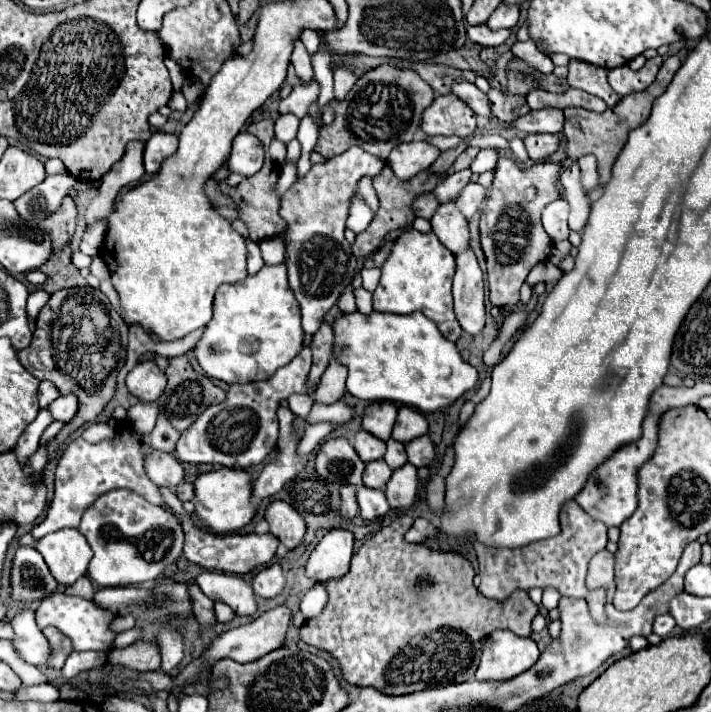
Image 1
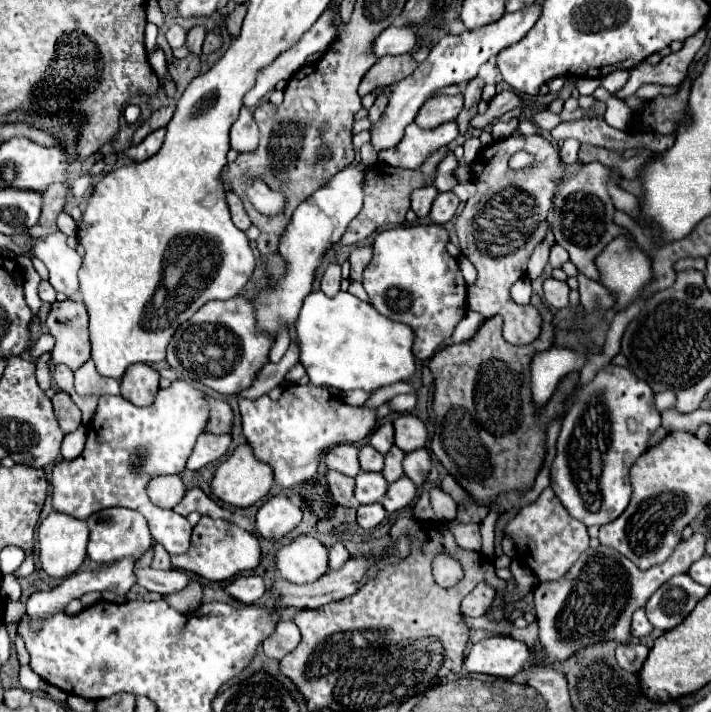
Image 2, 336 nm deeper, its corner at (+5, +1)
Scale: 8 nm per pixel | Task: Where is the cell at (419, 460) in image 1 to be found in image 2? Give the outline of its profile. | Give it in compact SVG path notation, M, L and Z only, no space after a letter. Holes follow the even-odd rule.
M426 448L412 450L404 456L404 474L416 484L422 486L430 472L430 454Z

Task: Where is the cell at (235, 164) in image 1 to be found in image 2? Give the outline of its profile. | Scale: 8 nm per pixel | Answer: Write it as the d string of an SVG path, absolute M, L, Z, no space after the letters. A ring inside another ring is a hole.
M242 108L238 120L230 128L230 146L236 152L254 152L258 148L260 132L250 108Z

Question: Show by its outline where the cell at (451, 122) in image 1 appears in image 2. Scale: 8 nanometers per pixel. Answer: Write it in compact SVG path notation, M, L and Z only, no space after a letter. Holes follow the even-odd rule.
M438 94L434 98L430 98L418 112L416 116L416 124L424 130L434 130L450 120L454 120L460 110L462 110L462 96L444 96L444 94Z

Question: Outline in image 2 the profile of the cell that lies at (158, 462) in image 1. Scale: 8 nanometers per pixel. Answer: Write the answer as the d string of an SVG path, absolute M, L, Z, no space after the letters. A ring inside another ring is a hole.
M154 476L146 490L150 500L160 508L174 508L186 492L180 476Z

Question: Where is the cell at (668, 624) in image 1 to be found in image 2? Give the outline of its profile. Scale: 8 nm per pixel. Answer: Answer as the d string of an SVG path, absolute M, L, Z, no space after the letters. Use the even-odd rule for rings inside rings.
M644 608L636 610L636 614L632 618L632 636L640 636L642 638L642 636L648 636L650 632L652 632L652 624L648 622Z

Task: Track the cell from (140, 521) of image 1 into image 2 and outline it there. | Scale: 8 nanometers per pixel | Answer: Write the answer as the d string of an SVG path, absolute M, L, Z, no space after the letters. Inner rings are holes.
M106 508L92 514L86 520L90 528L90 542L88 542L88 556L98 564L112 564L122 558L140 560L152 548L152 536L146 518L130 508Z

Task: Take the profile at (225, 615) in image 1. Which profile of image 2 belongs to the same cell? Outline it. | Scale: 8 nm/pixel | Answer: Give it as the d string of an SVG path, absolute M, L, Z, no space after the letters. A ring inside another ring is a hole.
M190 582L188 590L166 594L168 606L172 606L180 614L196 612L202 606L202 598L204 598L204 592L202 592L202 586L198 582Z

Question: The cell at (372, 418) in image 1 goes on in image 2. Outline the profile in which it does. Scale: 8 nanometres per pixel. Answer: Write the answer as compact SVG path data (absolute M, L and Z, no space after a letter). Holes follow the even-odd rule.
M384 422L372 432L370 446L374 446L380 454L386 454L392 444L394 444L394 426L392 422Z

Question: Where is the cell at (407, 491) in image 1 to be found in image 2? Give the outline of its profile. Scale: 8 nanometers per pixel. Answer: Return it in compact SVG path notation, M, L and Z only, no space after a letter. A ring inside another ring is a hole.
M402 476L400 480L392 482L388 486L388 492L382 498L382 506L386 508L386 512L396 512L404 506L408 506L414 498L416 498L416 486L408 476Z

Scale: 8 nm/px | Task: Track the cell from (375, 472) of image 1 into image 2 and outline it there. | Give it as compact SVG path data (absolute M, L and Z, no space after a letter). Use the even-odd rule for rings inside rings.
M360 472L356 476L356 500L360 504L374 504L386 494L388 482L380 472Z

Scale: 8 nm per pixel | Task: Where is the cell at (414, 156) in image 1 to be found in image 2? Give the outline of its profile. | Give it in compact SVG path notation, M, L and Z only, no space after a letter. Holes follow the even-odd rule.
M448 122L428 132L420 130L416 124L410 124L404 138L394 148L380 150L380 162L406 170L418 170L432 152L450 144L456 136L456 122Z

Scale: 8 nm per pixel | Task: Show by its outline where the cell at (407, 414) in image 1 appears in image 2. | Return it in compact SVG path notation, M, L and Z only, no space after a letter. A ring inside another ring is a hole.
M402 414L394 420L396 430L396 446L404 452L412 452L416 448L422 448L428 440L428 432L424 422L414 414Z

